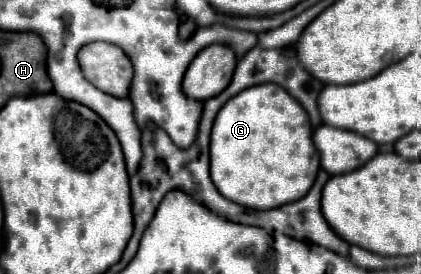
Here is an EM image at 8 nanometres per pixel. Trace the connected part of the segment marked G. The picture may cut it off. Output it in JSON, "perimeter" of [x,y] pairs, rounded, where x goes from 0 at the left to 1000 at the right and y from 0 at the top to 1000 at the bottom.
{"perimeter":[[[610,307],[539,365],[520,401],[501,482],[501,650],[515,693],[587,759],[634,766],[724,715],[758,628],[758,555],[739,511],[739,445],[724,394],[663,307]]]}

